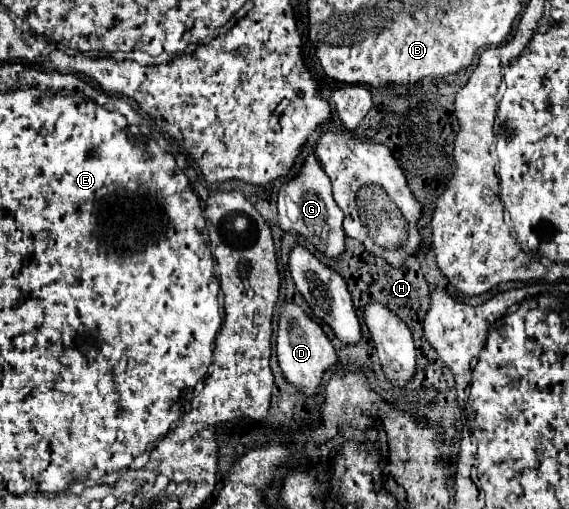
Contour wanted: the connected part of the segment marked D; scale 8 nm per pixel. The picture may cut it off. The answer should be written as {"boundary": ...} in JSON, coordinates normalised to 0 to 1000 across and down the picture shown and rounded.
{"boundary":[[[503,591],[492,607],[489,654],[485,654],[485,697],[489,697],[489,713],[492,713],[499,741],[510,752],[524,756],[541,776],[555,772],[569,729],[591,713],[587,682],[580,666],[573,662],[573,654],[566,650],[566,642],[552,635],[527,599],[510,595],[510,591]]]}

